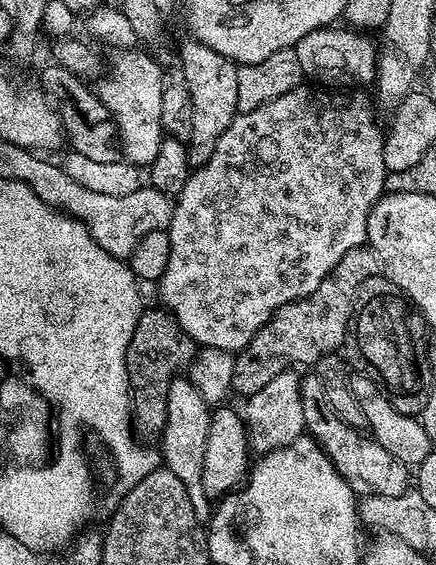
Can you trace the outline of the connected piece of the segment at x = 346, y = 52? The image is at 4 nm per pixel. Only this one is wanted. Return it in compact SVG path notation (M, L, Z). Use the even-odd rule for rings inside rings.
M331 25L307 32L307 36L297 42L295 49L305 78L329 88L361 88L364 82L372 83L377 72L378 47L373 47L368 33L352 28L337 29Z

